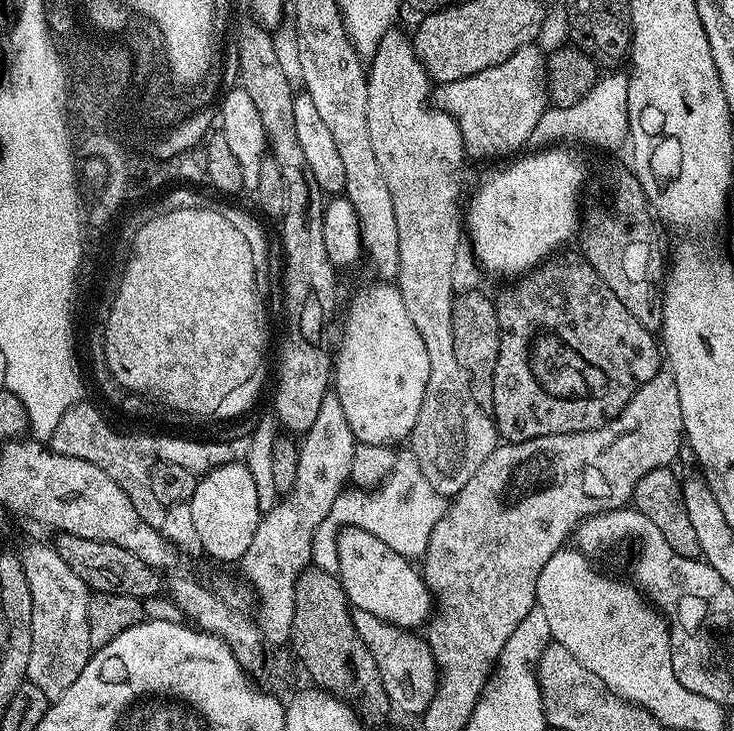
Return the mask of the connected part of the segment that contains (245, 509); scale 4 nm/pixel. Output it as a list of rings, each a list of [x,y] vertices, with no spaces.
[[[227,464],[203,473],[197,479],[190,503],[194,530],[200,539],[201,549],[205,553],[209,552],[216,560],[239,562],[250,547],[254,530],[258,530],[262,515],[258,506],[257,489],[246,464]]]

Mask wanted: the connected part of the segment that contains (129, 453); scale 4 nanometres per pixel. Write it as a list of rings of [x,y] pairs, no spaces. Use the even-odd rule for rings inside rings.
[[[78,407],[75,411],[68,412],[64,420],[58,422],[58,427],[50,437],[50,447],[53,452],[66,454],[70,458],[82,458],[82,462],[94,462],[118,486],[122,486],[122,494],[130,498],[134,510],[150,526],[160,528],[162,518],[166,518],[166,505],[158,502],[150,487],[150,470],[156,465],[156,441],[148,436],[123,436],[123,431],[109,431],[105,423],[101,423],[100,416],[92,408]]]

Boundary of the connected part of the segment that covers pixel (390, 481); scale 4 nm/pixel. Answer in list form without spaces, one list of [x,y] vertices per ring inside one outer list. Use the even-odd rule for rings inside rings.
[[[404,450],[397,453],[393,470],[380,485],[372,489],[352,486],[340,492],[325,520],[332,522],[332,531],[336,534],[347,527],[366,530],[400,553],[414,544],[414,526],[420,514],[424,514],[424,510],[432,510],[430,502],[441,497],[422,474],[417,456],[410,450]]]

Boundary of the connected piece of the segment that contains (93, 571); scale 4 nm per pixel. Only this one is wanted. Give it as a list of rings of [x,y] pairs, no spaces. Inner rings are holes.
[[[59,533],[55,537],[56,553],[82,578],[82,582],[92,592],[106,594],[126,594],[141,598],[159,597],[162,592],[161,573],[155,568],[146,566],[142,558],[130,554],[130,550],[122,550],[122,546],[114,546],[114,542],[94,542],[86,538],[78,538],[74,534]]]

